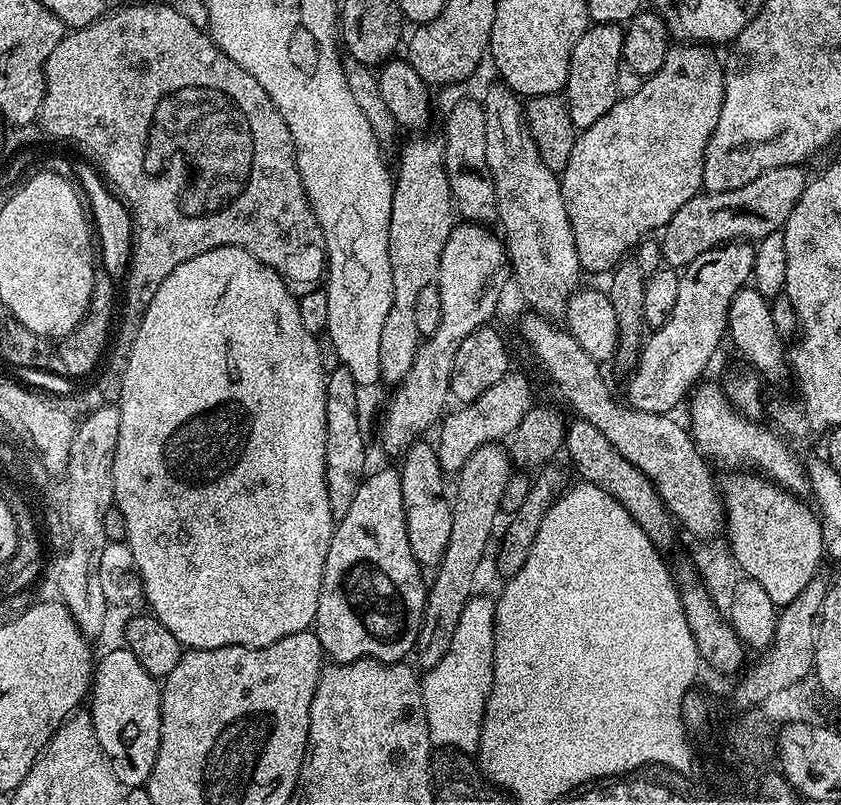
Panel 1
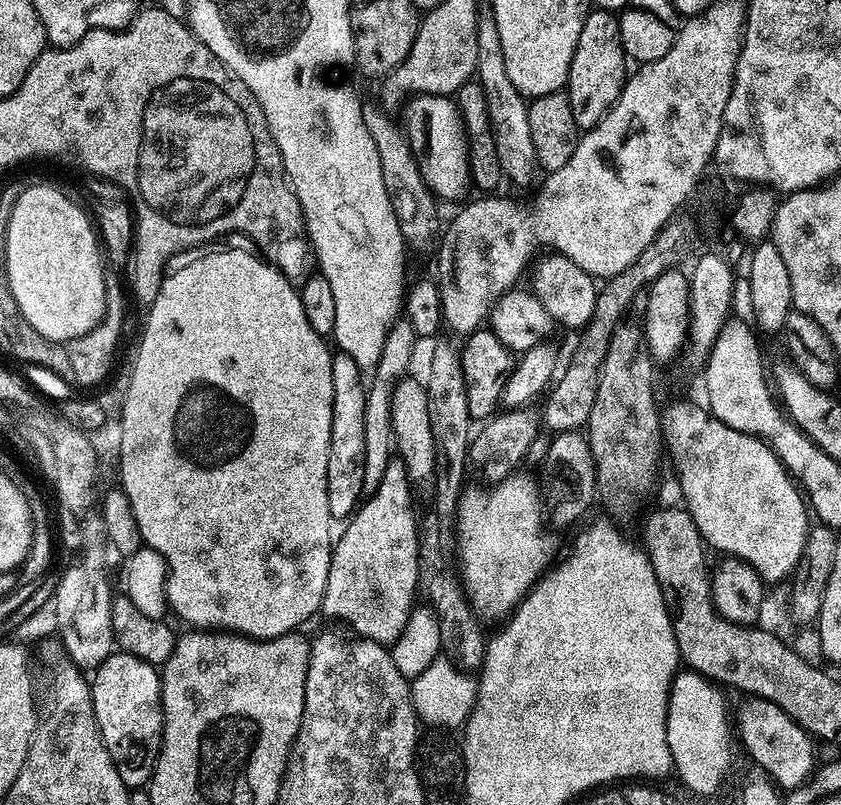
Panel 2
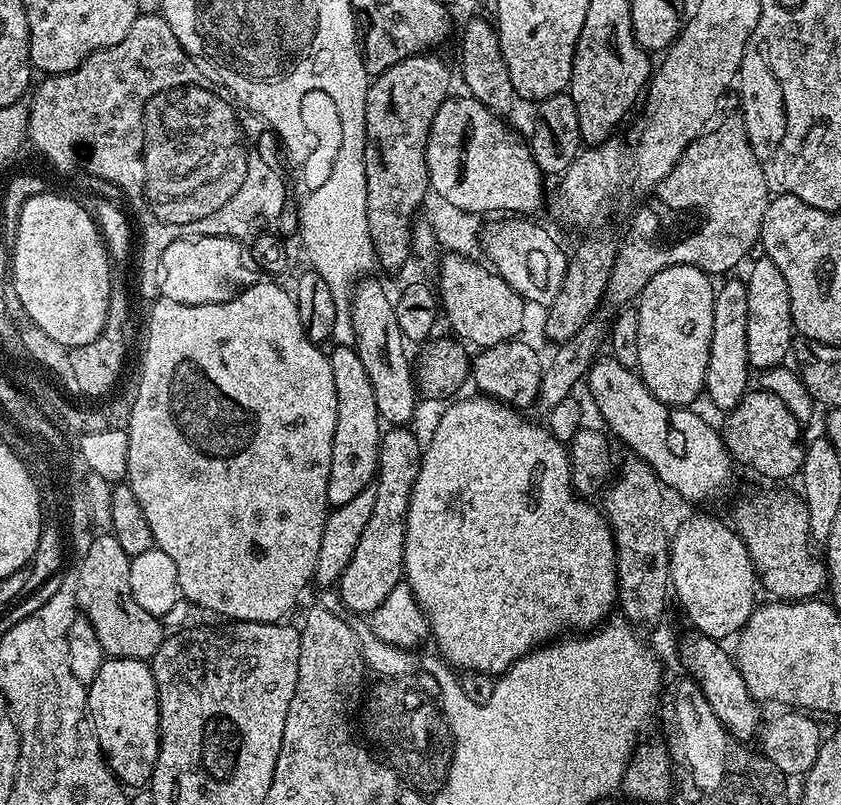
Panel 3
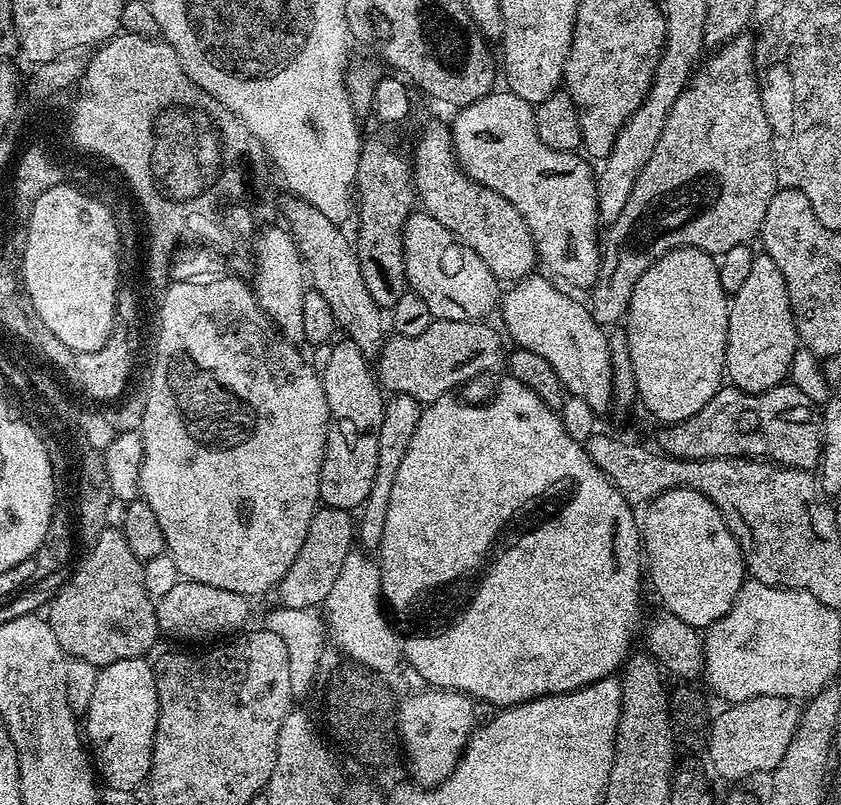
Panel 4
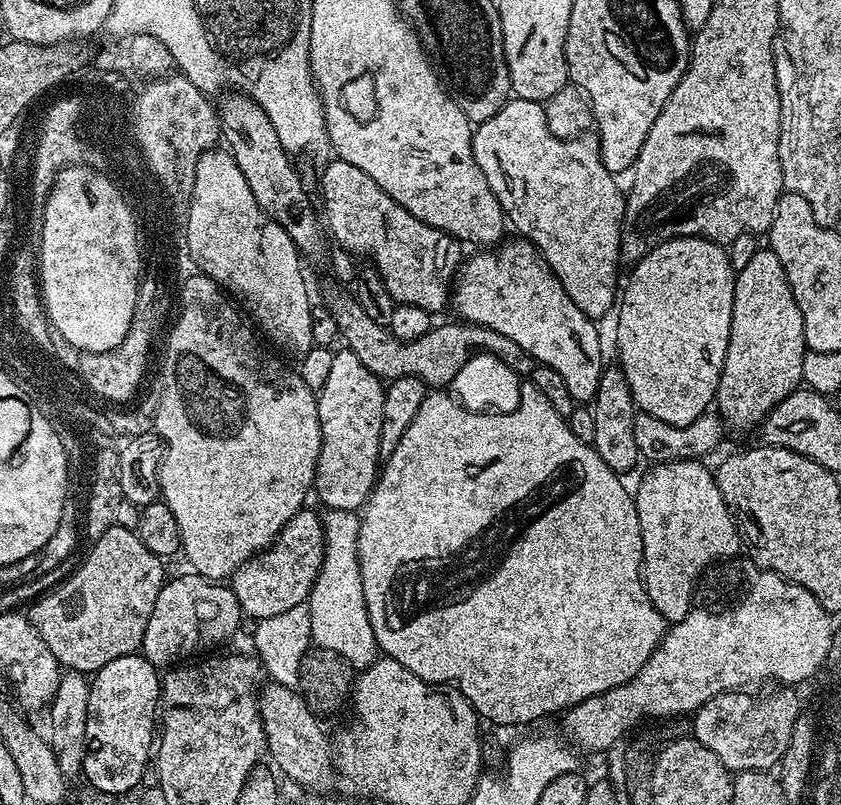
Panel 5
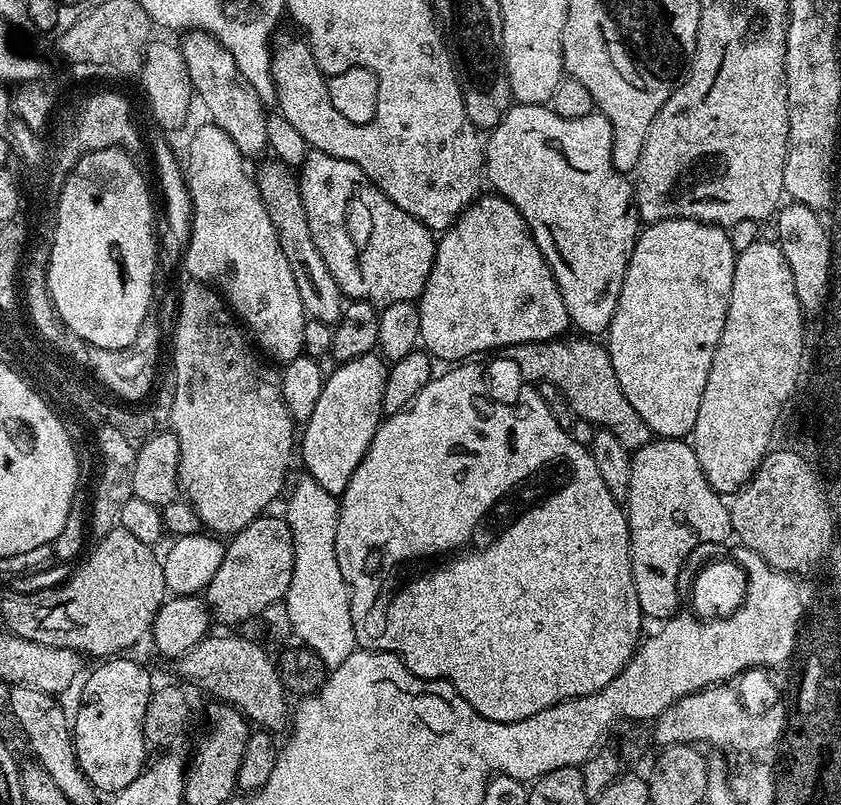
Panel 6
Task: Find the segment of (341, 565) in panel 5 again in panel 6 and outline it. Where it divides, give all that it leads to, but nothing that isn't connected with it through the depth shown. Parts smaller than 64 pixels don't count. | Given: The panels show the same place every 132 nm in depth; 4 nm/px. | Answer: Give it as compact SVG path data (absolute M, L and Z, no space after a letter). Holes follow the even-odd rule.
M303 479L293 486L292 493L291 488L287 493L286 519L294 538L294 570L283 602L289 611L291 635L296 635L303 647L314 650L325 668L331 670L342 666L358 648L350 618L348 584L342 578L342 570L338 570L338 554L334 550L340 502L322 490L318 482Z

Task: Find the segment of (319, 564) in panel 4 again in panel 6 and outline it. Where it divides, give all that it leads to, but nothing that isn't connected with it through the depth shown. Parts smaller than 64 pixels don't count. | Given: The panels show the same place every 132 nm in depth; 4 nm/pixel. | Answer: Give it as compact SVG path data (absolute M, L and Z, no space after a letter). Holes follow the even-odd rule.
M265 514L254 518L254 522L247 524L229 539L232 541L227 541L222 566L218 566L218 574L214 574L206 589L207 607L217 621L220 619L224 624L240 624L243 620L256 620L272 603L283 601L288 592L294 570L294 538L287 519L283 515L272 515Z

